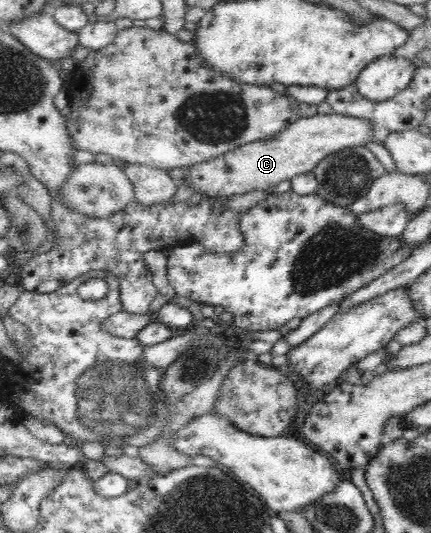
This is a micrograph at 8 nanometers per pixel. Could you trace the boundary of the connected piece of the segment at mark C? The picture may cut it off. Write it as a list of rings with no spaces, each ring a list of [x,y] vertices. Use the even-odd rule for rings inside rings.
[[[337,113],[300,117],[296,123],[273,138],[245,143],[221,158],[188,168],[189,173],[184,180],[191,182],[195,191],[209,198],[263,191],[275,187],[281,181],[291,181],[297,175],[313,172],[329,155],[350,149],[349,147],[365,146],[372,141],[373,135],[374,126],[359,117],[347,117]]]

